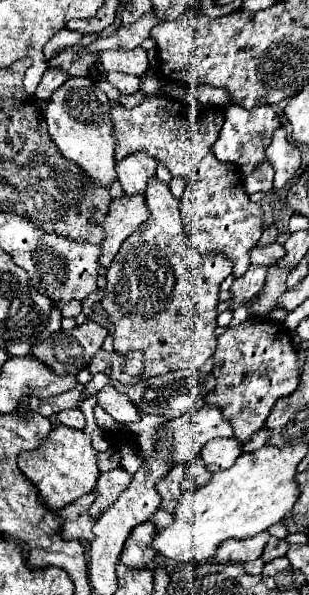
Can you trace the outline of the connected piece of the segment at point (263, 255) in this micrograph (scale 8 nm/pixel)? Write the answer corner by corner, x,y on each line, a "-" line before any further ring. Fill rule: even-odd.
271,243
265,247
253,247
249,253
251,263
255,265
275,265
283,255
285,255
285,249
279,243

